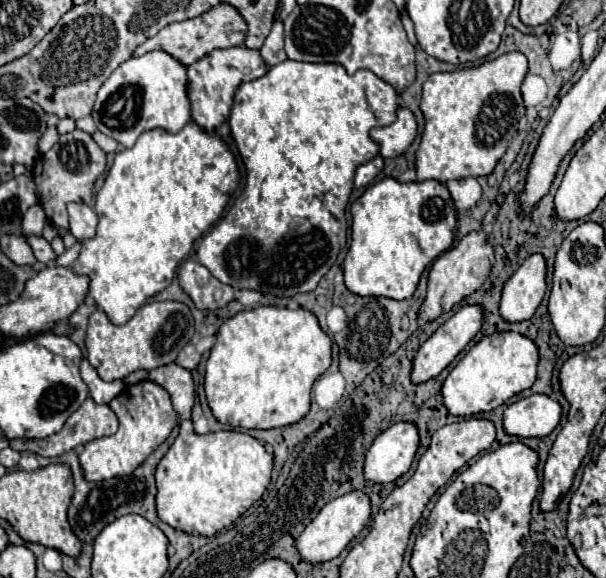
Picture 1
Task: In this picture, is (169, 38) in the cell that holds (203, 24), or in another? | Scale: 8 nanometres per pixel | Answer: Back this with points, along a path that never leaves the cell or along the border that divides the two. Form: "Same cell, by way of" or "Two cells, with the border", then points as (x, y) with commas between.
Same cell, by way of (186, 26)

